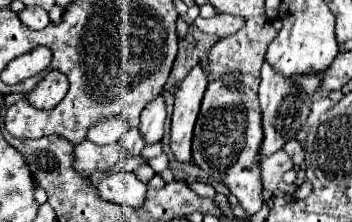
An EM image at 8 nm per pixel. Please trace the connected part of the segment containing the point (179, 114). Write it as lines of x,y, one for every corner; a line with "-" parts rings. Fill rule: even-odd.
195,65
175,93
175,109
171,119
171,151
175,153
177,161
191,161
191,137
197,121
197,111
201,109
201,95
205,95
205,85
209,85
205,69
201,65

